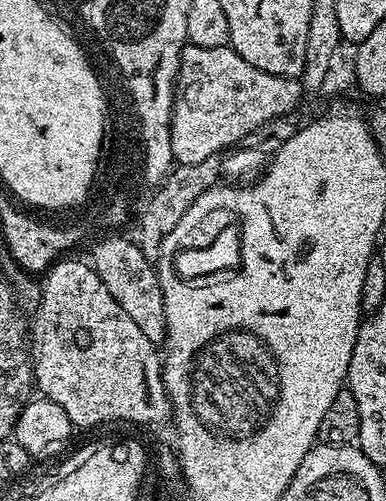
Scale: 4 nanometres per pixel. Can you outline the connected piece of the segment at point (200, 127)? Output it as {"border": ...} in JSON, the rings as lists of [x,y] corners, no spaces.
{"border":[[[187,43],[184,45],[182,54],[180,55],[180,73],[176,75],[176,99],[172,102],[172,133],[170,134],[170,146],[172,147],[172,159],[177,165],[188,164],[194,162],[205,161],[211,155],[218,155],[225,150],[231,149],[233,146],[239,145],[251,131],[258,130],[264,124],[269,123],[280,117],[287,117],[288,112],[292,112],[296,108],[296,103],[302,95],[301,81],[291,76],[275,76],[274,74],[266,74],[262,70],[258,70],[258,66],[250,66],[250,62],[246,62],[246,58],[242,58],[235,52],[231,46],[226,48],[203,48],[202,46],[194,46]]]}

